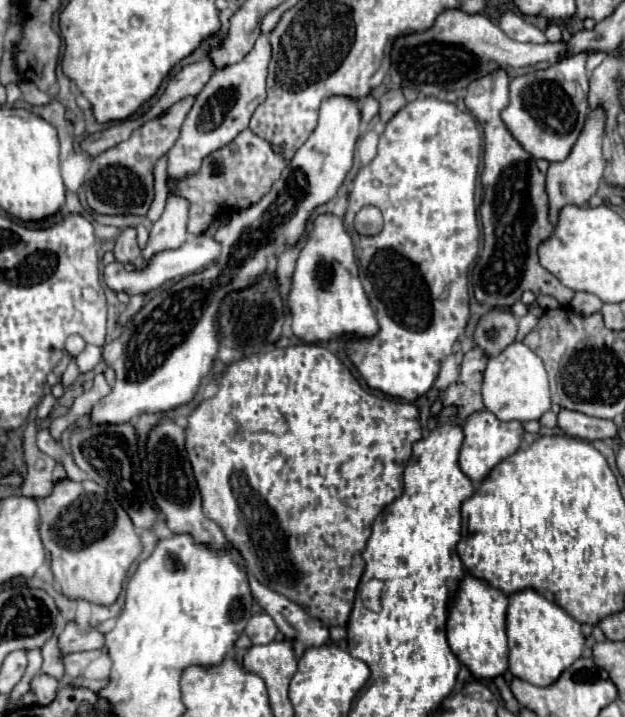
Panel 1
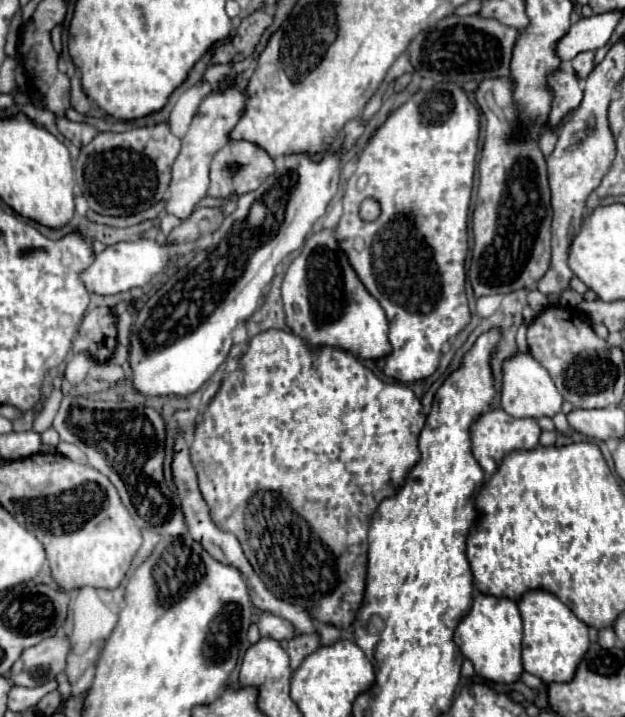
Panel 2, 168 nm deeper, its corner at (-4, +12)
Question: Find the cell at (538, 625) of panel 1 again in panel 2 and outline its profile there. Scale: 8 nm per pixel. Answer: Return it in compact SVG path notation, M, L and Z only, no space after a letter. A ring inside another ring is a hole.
M529 590L517 600L523 618L523 668L543 682L569 682L581 656L589 648L587 624L581 622L557 596L545 590Z

